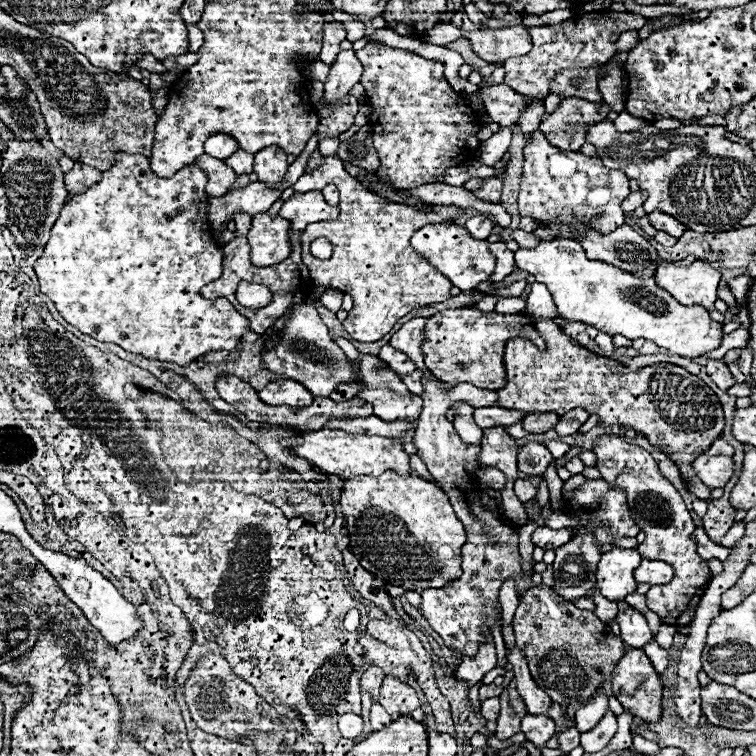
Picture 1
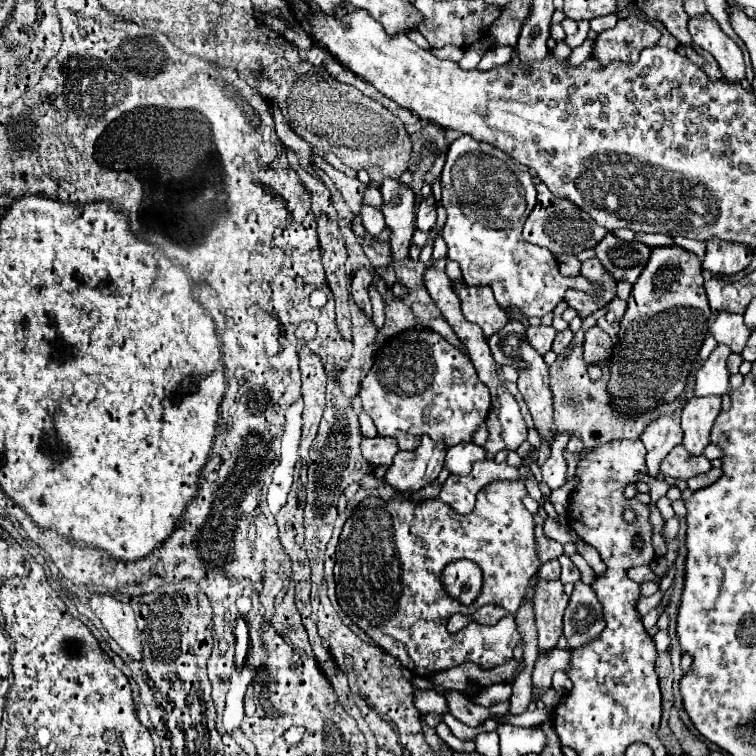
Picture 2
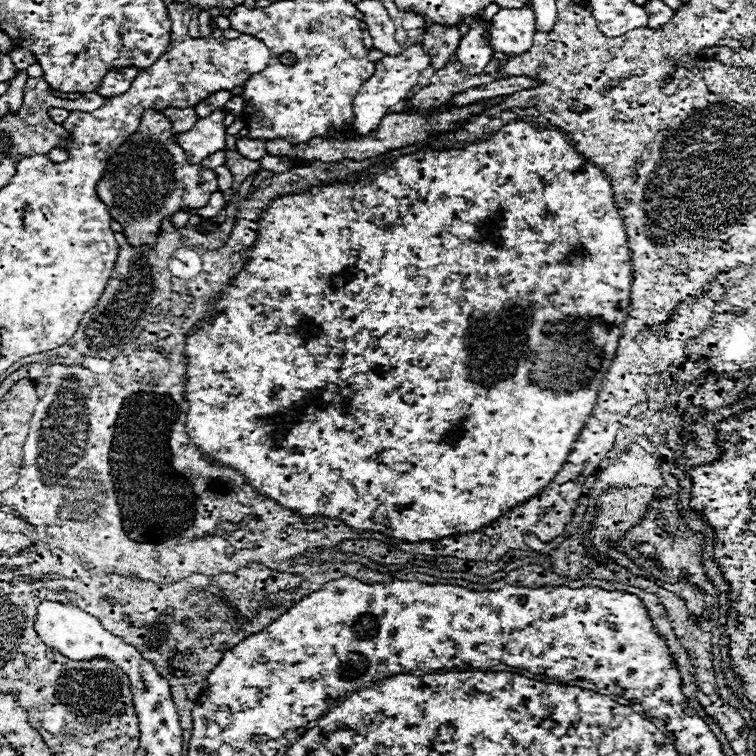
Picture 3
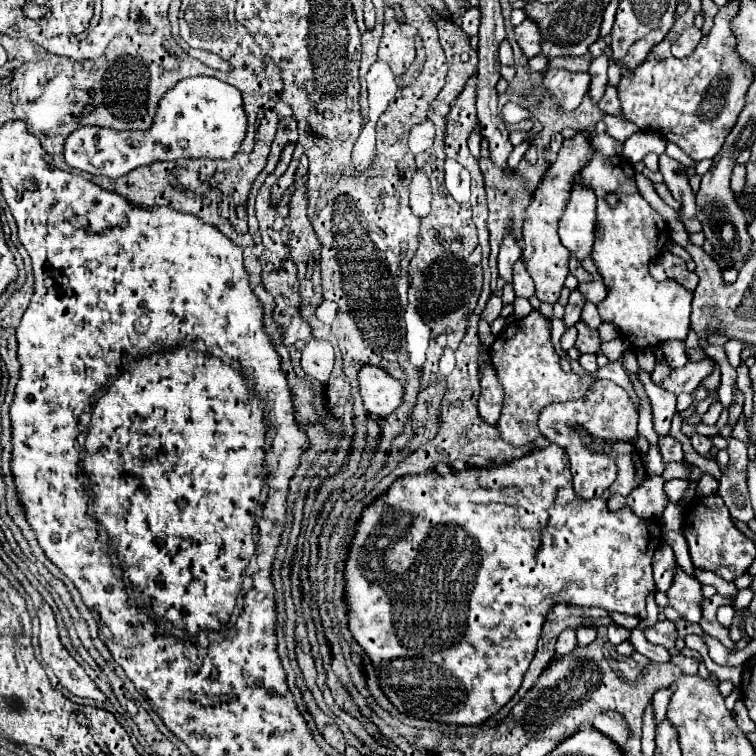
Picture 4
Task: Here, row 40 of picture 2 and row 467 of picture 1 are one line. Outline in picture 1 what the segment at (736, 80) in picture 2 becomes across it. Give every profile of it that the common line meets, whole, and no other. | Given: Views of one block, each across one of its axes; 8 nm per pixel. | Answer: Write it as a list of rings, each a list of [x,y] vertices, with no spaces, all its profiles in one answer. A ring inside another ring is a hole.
[[[702,454],[694,460],[694,472],[700,480],[710,488],[724,488],[724,484],[732,478],[734,460],[732,456],[708,456]]]

